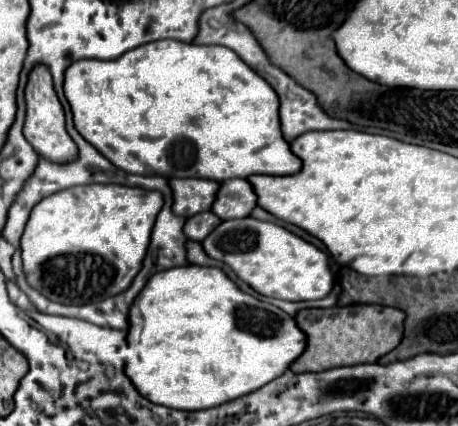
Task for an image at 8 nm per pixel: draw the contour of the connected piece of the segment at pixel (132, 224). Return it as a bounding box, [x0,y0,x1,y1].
[21,185,161,305]

